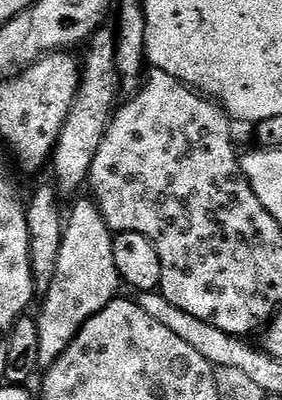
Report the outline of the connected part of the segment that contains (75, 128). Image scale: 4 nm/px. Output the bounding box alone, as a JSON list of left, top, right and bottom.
[51,27,123,197]

